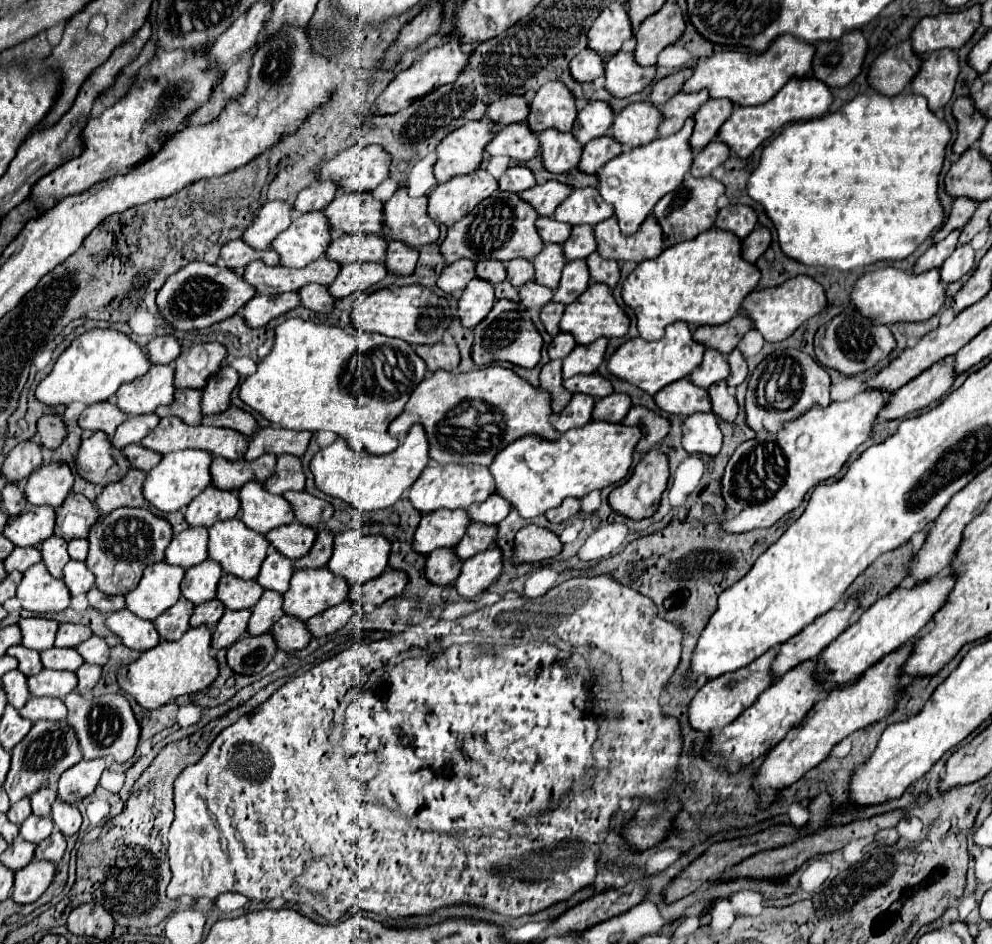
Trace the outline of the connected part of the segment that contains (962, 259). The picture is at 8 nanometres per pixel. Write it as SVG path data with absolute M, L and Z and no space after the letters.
M971 245L957 247L955 253L947 257L947 261L943 263L943 267L939 271L941 281L945 281L945 283L959 281L973 267L973 259L975 259L975 251L971 249Z

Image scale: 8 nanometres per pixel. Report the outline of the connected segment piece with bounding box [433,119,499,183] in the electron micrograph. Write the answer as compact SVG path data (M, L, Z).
M467 121L461 129L455 129L437 145L437 161L433 165L433 175L437 183L445 183L451 177L467 175L479 167L483 161L485 145L493 139L499 127L489 121Z

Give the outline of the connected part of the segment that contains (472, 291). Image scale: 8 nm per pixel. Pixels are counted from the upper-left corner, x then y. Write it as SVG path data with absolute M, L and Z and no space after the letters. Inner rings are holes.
M473 279L463 289L459 303L457 303L457 317L461 319L463 327L475 327L483 321L483 317L491 311L495 303L495 291L489 281Z

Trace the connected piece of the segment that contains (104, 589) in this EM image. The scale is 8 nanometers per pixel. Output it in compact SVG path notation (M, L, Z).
M115 509L109 515L101 515L89 531L89 555L85 559L87 569L95 575L95 587L105 595L127 595L137 587L145 567L163 561L165 549L173 539L171 527L165 519L153 515L149 509Z

